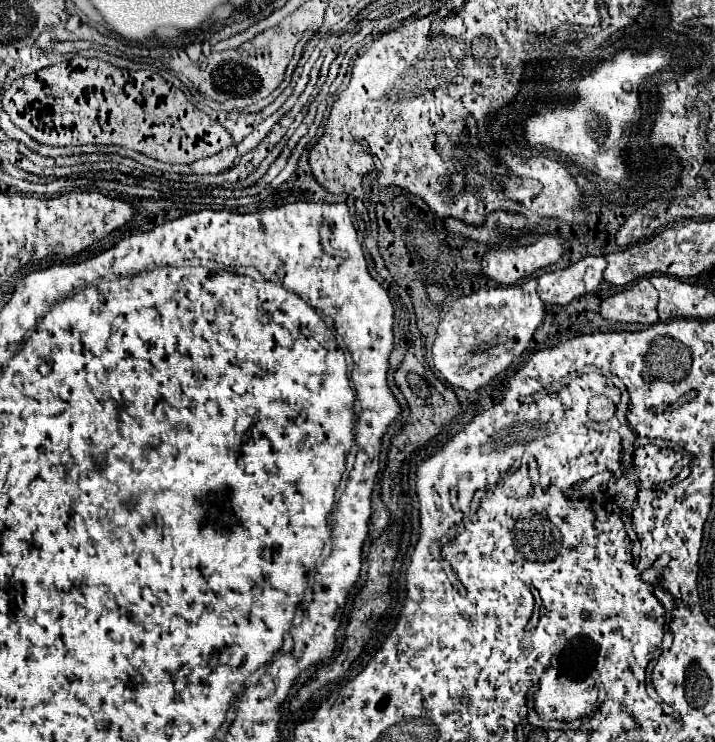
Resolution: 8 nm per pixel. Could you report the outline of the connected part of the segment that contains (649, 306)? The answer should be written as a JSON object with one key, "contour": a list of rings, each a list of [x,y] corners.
{"contour":[[[641,279],[627,291],[607,297],[601,303],[601,315],[617,323],[643,323],[653,325],[659,321],[657,293],[649,279]]]}

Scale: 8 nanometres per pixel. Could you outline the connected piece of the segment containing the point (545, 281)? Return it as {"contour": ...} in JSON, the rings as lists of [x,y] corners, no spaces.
{"contour":[[[585,257],[567,269],[541,275],[537,293],[543,303],[567,305],[573,299],[593,291],[603,281],[603,269],[607,261],[603,257]]]}

